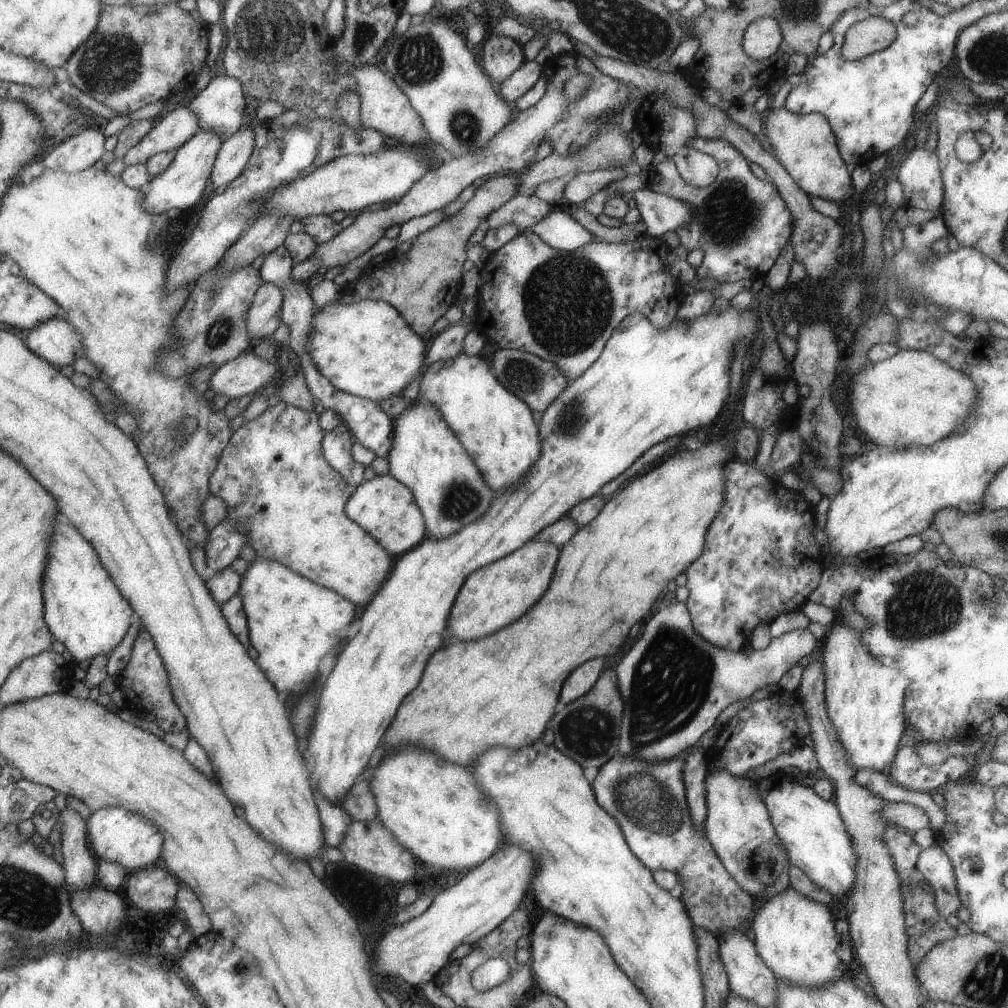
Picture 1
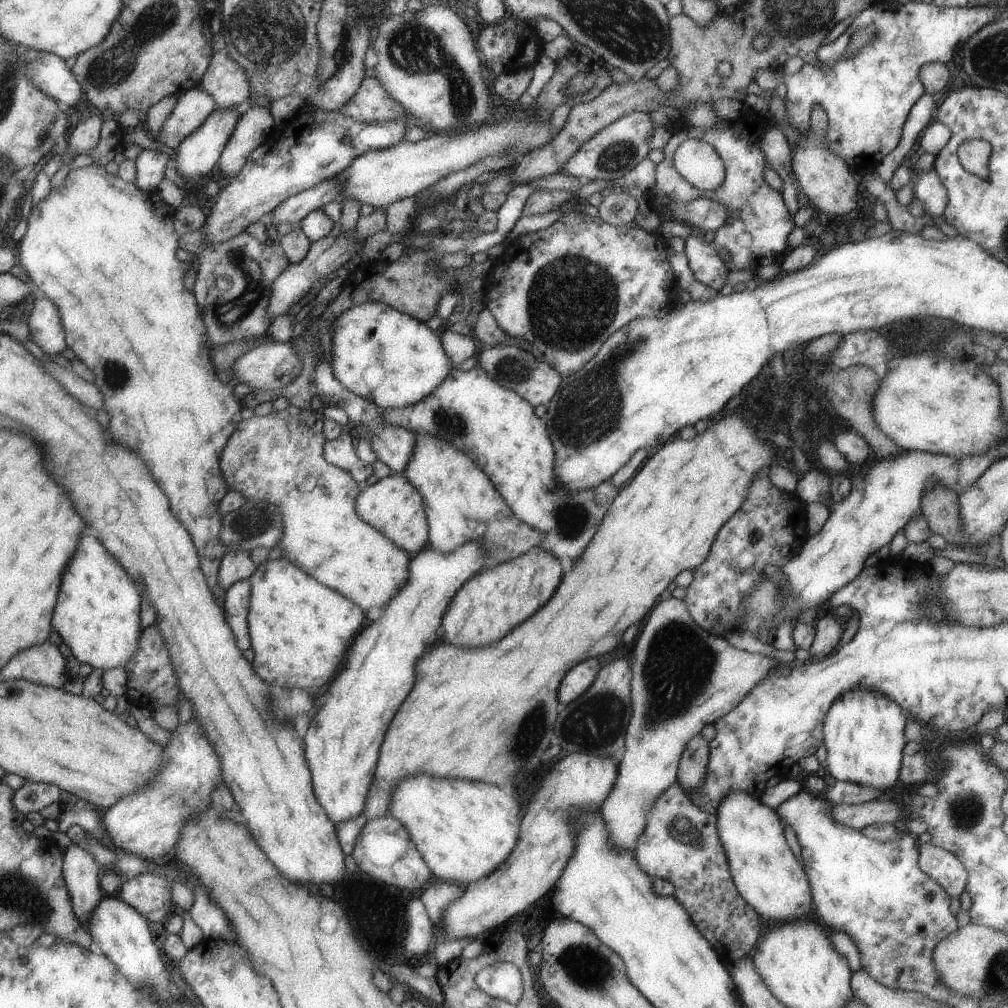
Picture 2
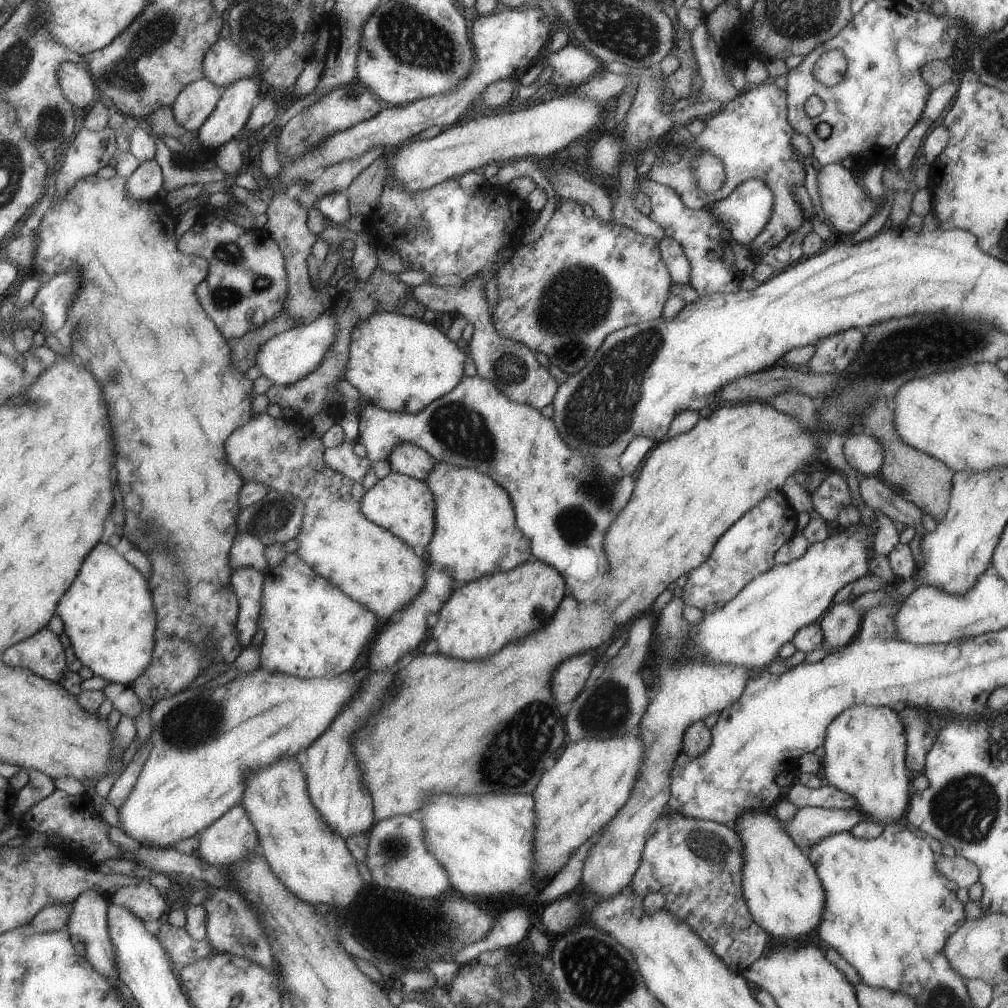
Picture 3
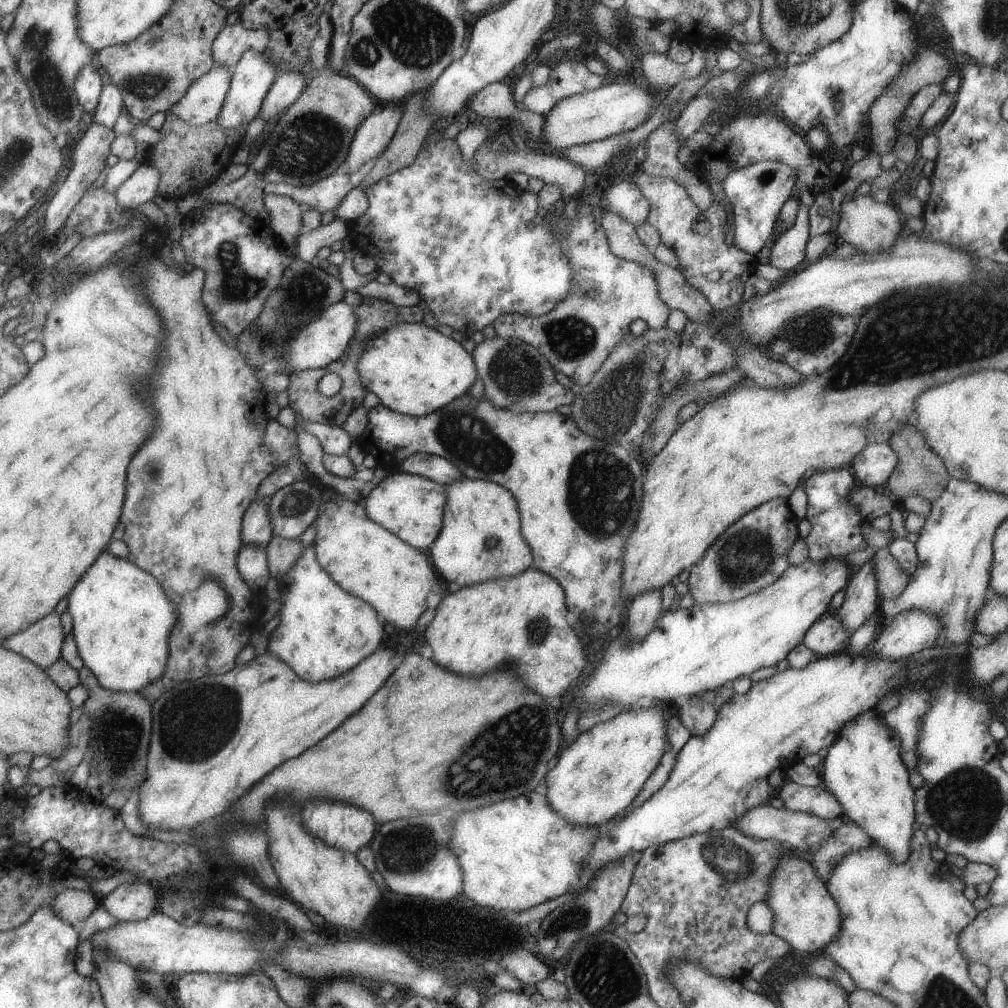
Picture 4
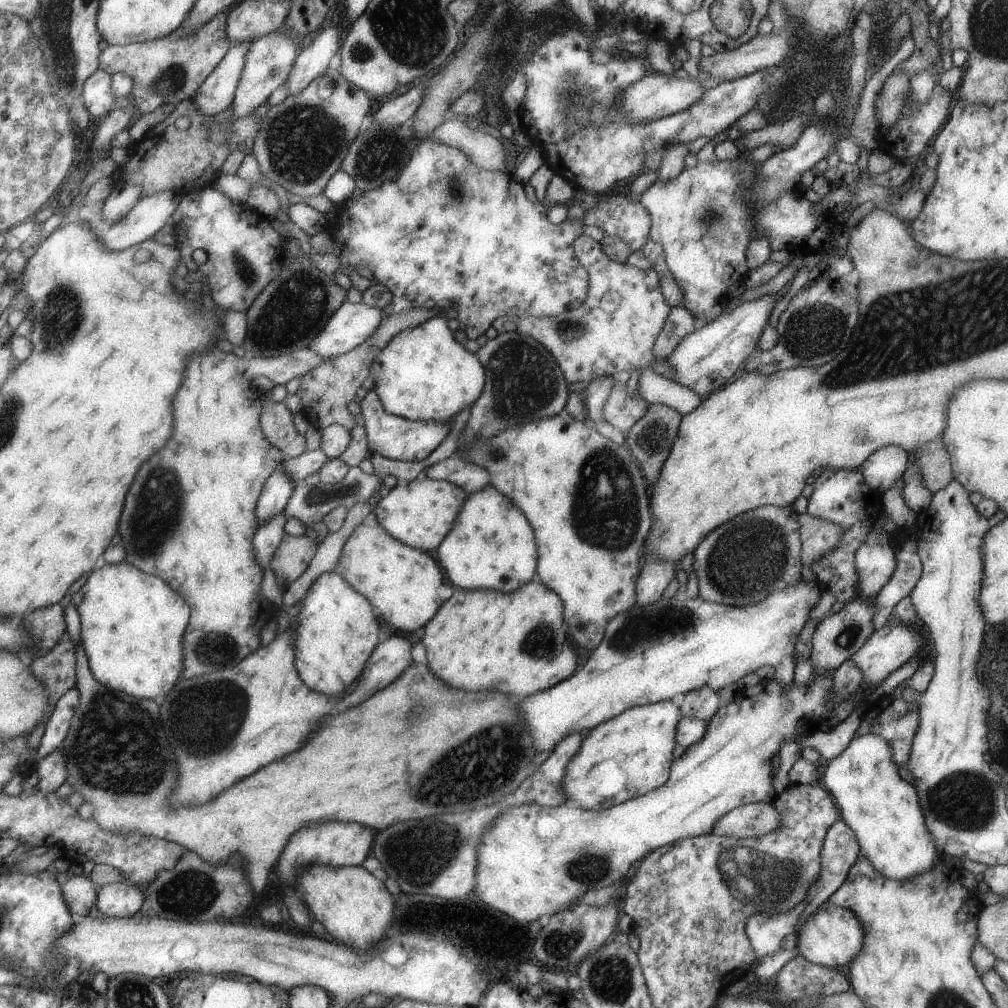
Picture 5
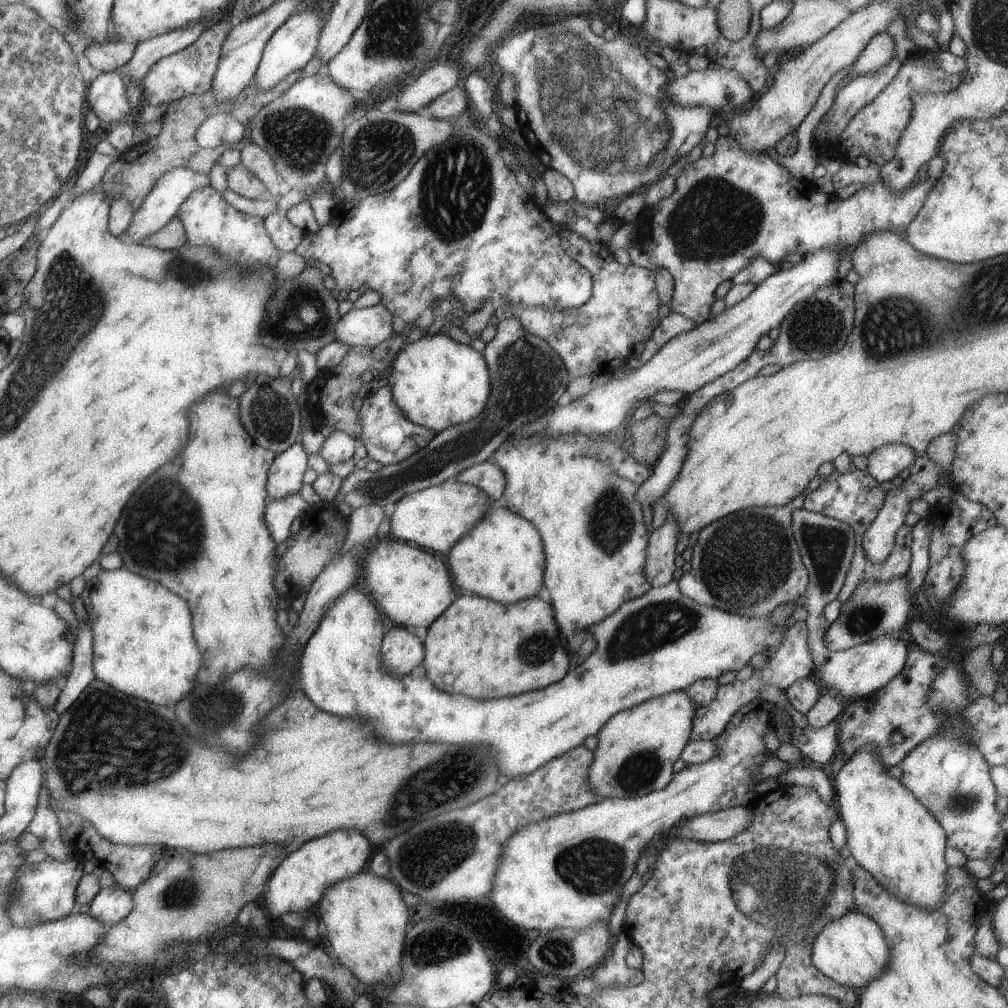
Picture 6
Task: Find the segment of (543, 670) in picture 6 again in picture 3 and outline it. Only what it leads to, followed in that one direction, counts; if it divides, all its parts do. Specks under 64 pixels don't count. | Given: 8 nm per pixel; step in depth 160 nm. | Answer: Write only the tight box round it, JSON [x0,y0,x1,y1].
[429,558,595,702]

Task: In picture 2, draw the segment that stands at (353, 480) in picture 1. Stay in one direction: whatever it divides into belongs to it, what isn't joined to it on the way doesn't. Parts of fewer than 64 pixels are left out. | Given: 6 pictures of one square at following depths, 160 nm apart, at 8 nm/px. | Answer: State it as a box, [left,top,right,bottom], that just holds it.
[322,429,372,485]

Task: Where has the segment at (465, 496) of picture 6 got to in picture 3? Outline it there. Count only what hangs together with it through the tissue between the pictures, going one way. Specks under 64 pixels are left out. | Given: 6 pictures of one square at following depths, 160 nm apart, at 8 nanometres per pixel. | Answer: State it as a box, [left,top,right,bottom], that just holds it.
[360,471,435,550]

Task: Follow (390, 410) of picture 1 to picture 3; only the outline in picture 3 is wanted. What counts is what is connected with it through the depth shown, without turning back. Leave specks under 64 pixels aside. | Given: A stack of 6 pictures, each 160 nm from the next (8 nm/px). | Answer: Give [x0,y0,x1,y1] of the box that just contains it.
[356,375,633,586]

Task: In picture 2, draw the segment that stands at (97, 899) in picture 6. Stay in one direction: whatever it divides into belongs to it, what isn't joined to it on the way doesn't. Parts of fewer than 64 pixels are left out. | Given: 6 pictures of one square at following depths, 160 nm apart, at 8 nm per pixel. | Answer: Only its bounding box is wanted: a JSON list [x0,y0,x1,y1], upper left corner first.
[119,873,171,921]

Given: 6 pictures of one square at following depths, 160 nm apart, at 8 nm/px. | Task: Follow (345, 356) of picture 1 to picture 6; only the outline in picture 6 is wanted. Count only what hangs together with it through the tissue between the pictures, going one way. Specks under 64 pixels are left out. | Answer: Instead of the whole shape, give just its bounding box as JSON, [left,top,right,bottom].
[386,330,490,434]

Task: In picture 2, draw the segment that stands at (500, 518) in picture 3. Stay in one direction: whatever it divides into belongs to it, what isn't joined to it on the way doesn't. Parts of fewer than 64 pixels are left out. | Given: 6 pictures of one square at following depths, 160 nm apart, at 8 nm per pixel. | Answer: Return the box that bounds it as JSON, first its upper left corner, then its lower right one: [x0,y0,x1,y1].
[401,433,543,565]

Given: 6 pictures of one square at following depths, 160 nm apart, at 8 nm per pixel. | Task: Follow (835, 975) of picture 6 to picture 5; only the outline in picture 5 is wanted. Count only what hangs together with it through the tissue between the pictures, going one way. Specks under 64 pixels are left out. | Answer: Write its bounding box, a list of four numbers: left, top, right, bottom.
[797,903,863,971]

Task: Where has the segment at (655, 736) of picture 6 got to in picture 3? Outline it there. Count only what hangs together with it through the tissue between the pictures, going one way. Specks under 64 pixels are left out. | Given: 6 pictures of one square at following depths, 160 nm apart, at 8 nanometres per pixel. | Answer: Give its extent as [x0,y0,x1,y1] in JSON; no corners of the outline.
[532,728,645,882]

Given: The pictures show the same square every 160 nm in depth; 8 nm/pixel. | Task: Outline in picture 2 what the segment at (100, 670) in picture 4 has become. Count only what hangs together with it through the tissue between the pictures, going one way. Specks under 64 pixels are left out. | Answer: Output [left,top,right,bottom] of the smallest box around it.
[50,536,140,670]

